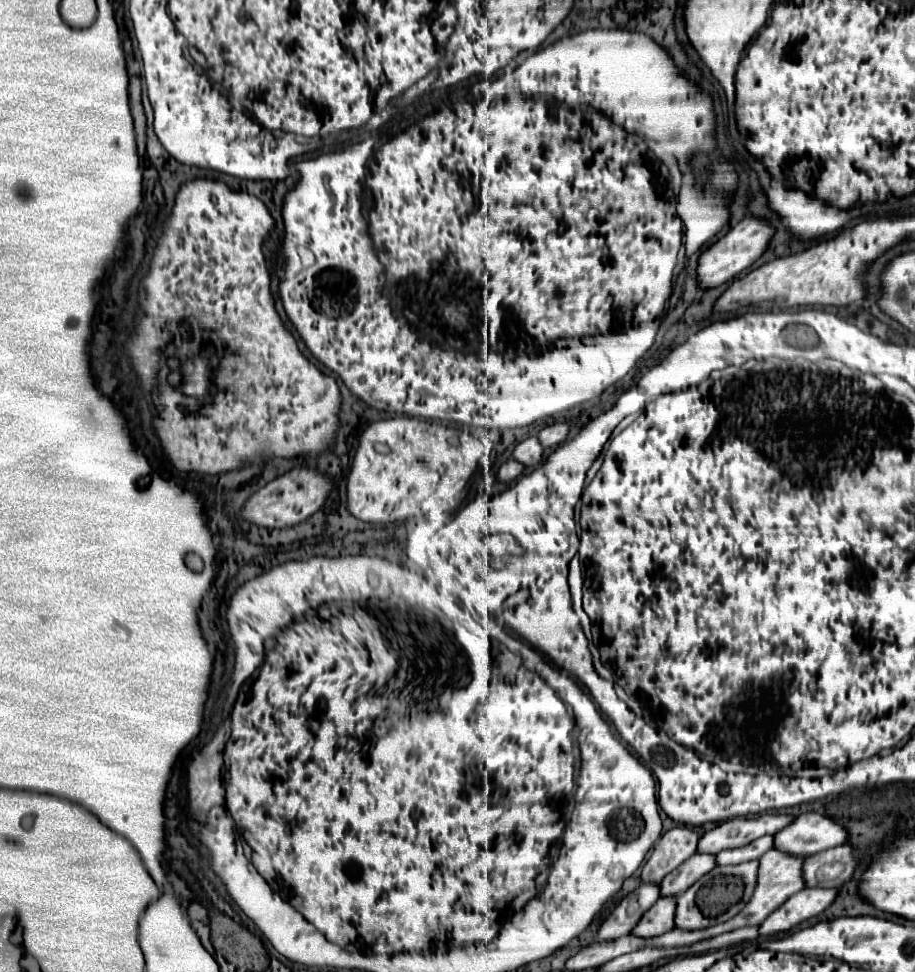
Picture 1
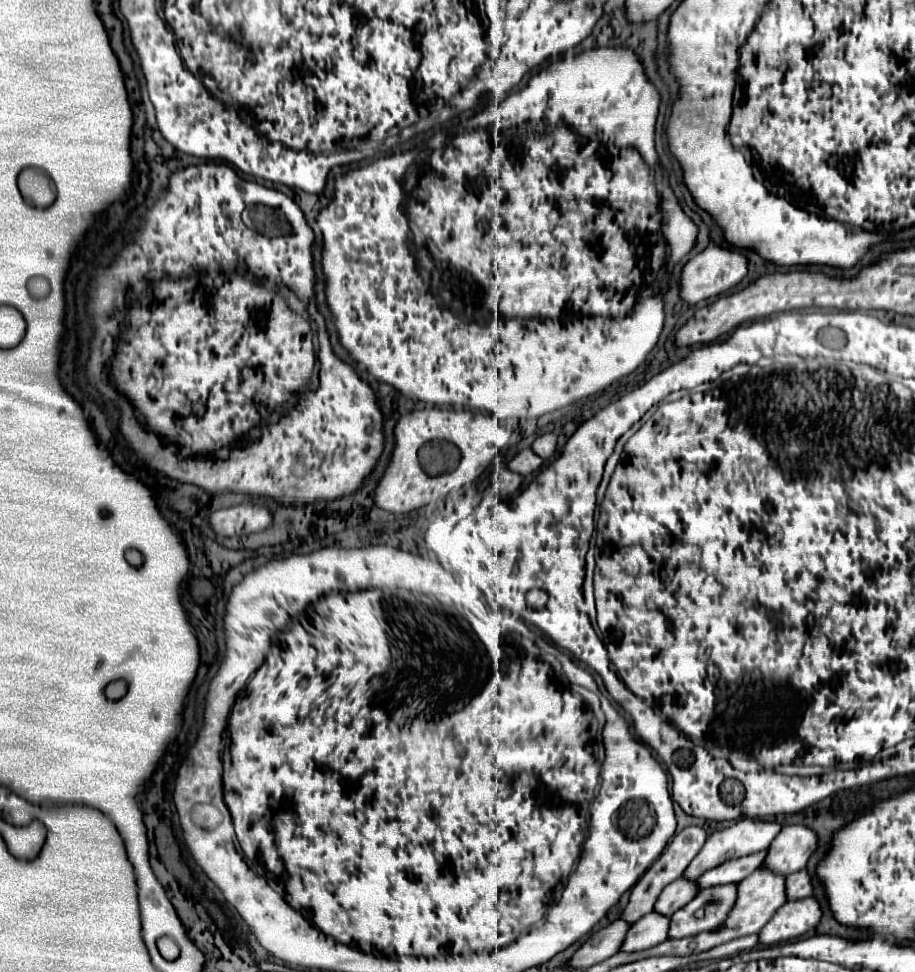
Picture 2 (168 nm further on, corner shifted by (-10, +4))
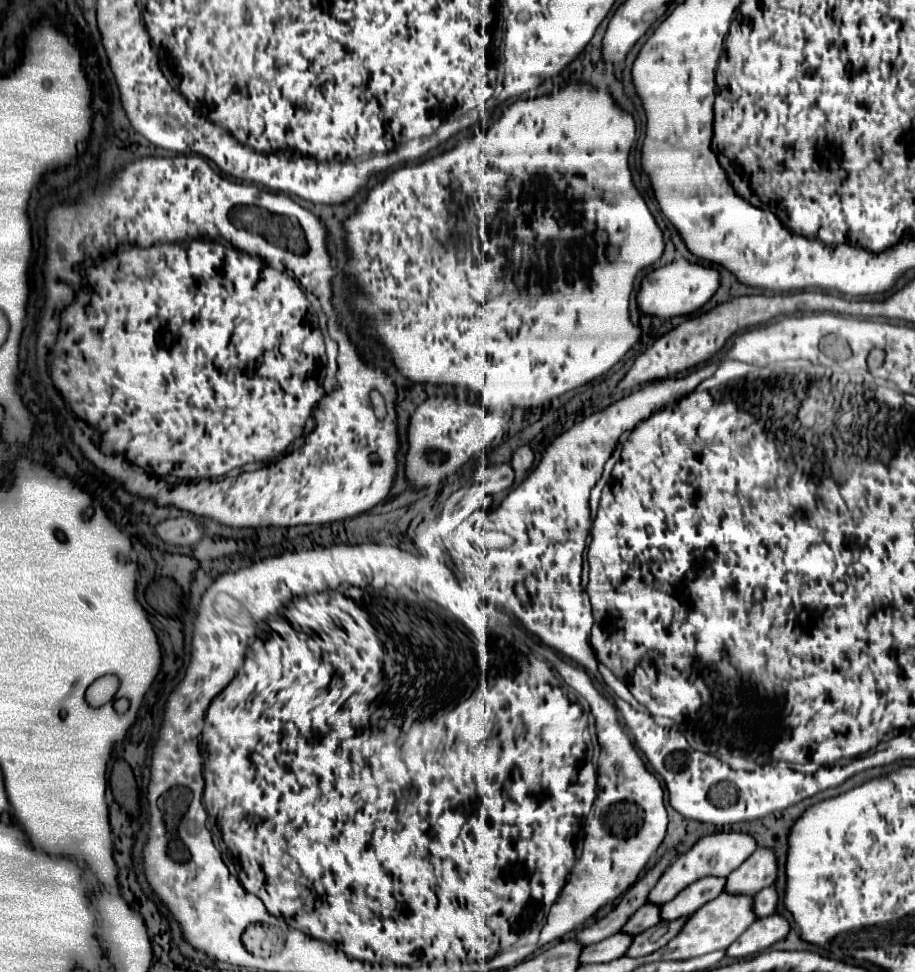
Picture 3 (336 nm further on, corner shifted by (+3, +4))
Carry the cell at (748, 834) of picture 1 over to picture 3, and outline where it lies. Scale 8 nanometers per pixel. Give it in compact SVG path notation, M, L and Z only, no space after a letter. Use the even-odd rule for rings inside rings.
M718 832L718 834L710 834L700 838L686 854L678 856L668 870L660 876L660 880L656 882L656 886L650 890L648 894L648 902L662 906L664 902L670 902L680 890L684 890L686 886L690 886L692 882L696 882L698 878L704 876L722 876L726 878L732 870L736 870L752 852L756 850L756 842L752 836L742 834L742 832Z

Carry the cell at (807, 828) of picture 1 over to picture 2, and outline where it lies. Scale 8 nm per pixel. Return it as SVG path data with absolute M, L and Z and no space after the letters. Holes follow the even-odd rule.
M805 824L783 826L783 830L771 842L763 866L787 876L791 872L805 868L807 860L817 850L817 846L819 838L815 830L811 830L809 826Z

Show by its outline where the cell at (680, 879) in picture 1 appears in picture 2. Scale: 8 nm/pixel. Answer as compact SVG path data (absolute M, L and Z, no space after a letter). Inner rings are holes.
M681 876L679 880L673 880L669 886L665 886L665 890L655 902L655 910L659 910L659 914L671 916L679 908L683 908L691 898L695 898L697 890L699 886L695 880L687 880Z

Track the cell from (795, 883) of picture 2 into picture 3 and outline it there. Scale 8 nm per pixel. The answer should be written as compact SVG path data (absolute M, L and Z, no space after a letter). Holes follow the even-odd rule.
M774 886L764 888L764 890L760 890L760 894L756 894L752 898L752 912L756 914L756 918L770 916L776 910L776 902L778 902L776 888Z

